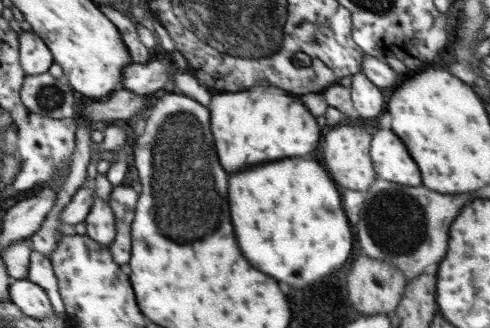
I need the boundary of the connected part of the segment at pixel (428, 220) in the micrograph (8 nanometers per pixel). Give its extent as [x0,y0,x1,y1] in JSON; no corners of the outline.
[354,178,474,283]

